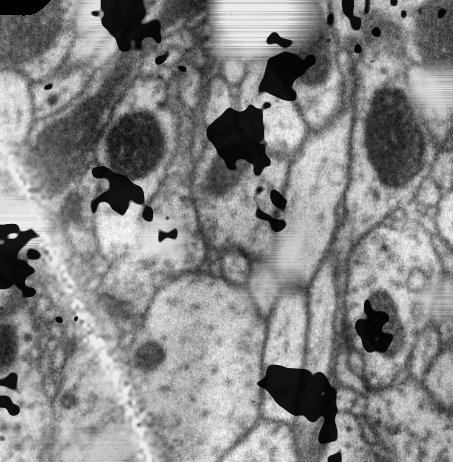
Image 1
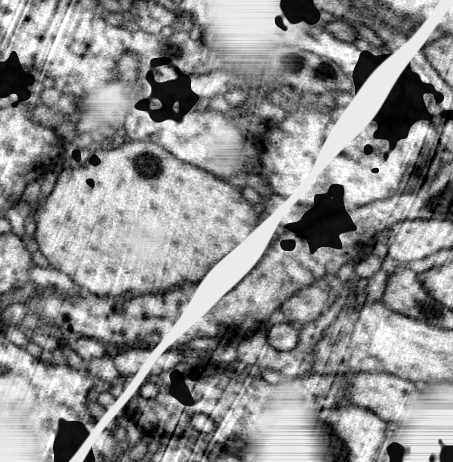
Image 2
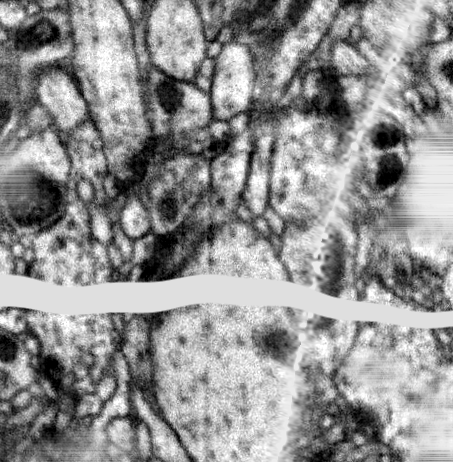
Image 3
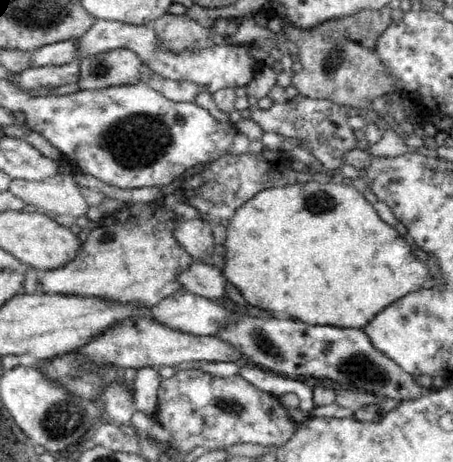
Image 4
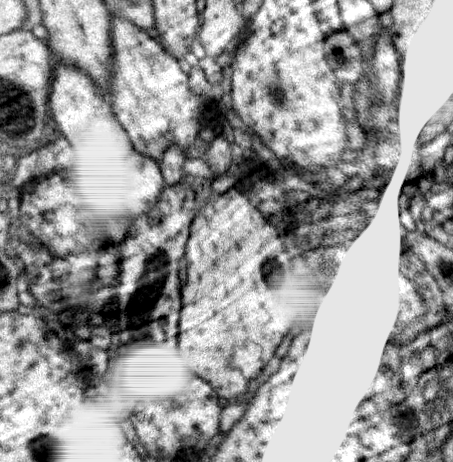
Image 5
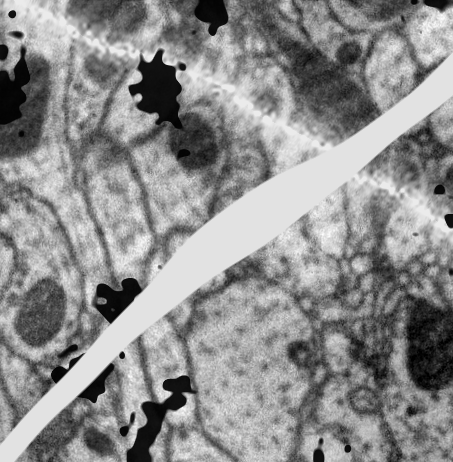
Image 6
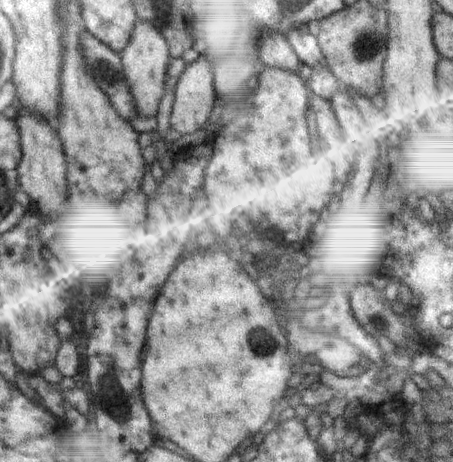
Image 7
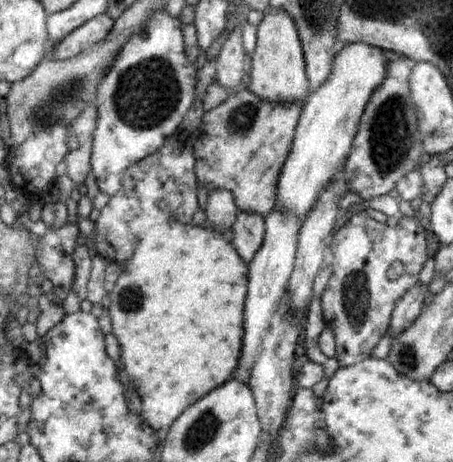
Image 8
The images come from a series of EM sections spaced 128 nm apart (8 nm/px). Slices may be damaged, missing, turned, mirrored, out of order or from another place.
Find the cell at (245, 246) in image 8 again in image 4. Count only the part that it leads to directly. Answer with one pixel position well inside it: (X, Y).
(205, 279)

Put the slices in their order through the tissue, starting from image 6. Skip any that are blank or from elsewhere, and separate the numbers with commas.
6, 1, 8, 4, 5, 7, 2, 3

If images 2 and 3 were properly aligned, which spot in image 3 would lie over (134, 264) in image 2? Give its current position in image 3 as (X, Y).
(196, 387)

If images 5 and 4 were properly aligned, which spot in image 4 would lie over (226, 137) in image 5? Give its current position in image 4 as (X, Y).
(168, 208)

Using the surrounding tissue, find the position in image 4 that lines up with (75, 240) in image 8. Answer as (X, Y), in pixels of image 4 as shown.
(292, 132)

